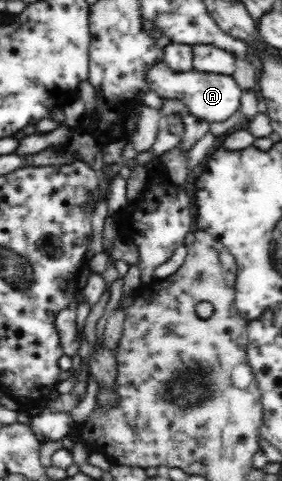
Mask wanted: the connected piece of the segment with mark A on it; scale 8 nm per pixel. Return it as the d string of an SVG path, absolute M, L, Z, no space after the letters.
M165 63L153 65L147 78L150 88L163 99L180 100L189 111L189 115L203 119L209 124L226 121L240 107L242 88L232 76L214 73L175 72Z

